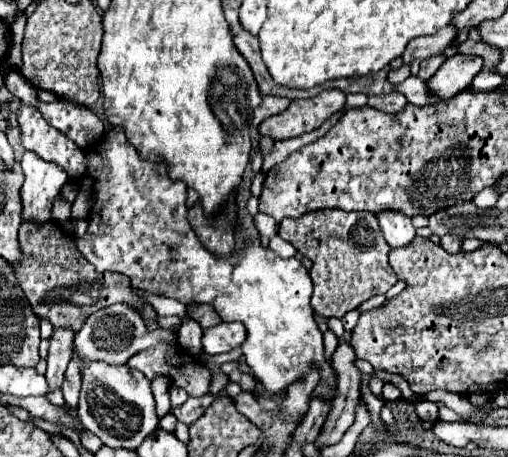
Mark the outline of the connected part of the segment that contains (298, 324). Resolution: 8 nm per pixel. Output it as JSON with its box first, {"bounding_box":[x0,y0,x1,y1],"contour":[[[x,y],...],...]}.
{"bounding_box":[18,105,338,405],"contour":[[[22,105],[18,111],[18,121],[22,129],[22,145],[34,153],[38,153],[46,161],[58,163],[68,175],[80,177],[80,167],[86,167],[88,177],[94,179],[94,191],[96,191],[96,203],[90,209],[88,217],[88,231],[82,239],[76,239],[78,249],[82,255],[96,267],[96,271],[118,271],[132,279],[132,285],[136,289],[148,289],[156,295],[164,297],[176,297],[184,305],[196,301],[196,303],[210,303],[218,311],[218,315],[226,319],[238,319],[246,325],[248,337],[240,345],[244,359],[248,367],[252,369],[254,377],[264,385],[264,389],[270,395],[286,393],[286,389],[308,375],[312,369],[318,369],[322,379],[316,385],[316,389],[310,395],[312,403],[314,399],[320,399],[328,405],[332,405],[336,393],[338,393],[338,381],[336,373],[332,369],[332,361],[324,355],[324,339],[322,333],[314,321],[314,309],[310,305],[312,297],[312,279],[308,269],[296,259],[280,259],[276,253],[266,251],[256,241],[246,241],[246,247],[240,253],[232,253],[230,257],[214,257],[208,253],[198,237],[194,237],[188,219],[186,219],[186,185],[182,181],[170,181],[164,167],[154,165],[150,161],[140,161],[134,147],[126,141],[122,129],[110,127],[106,135],[92,145],[90,149],[78,149],[72,139],[68,139],[64,133],[54,129],[46,123],[46,119],[40,115],[38,109]]]}

